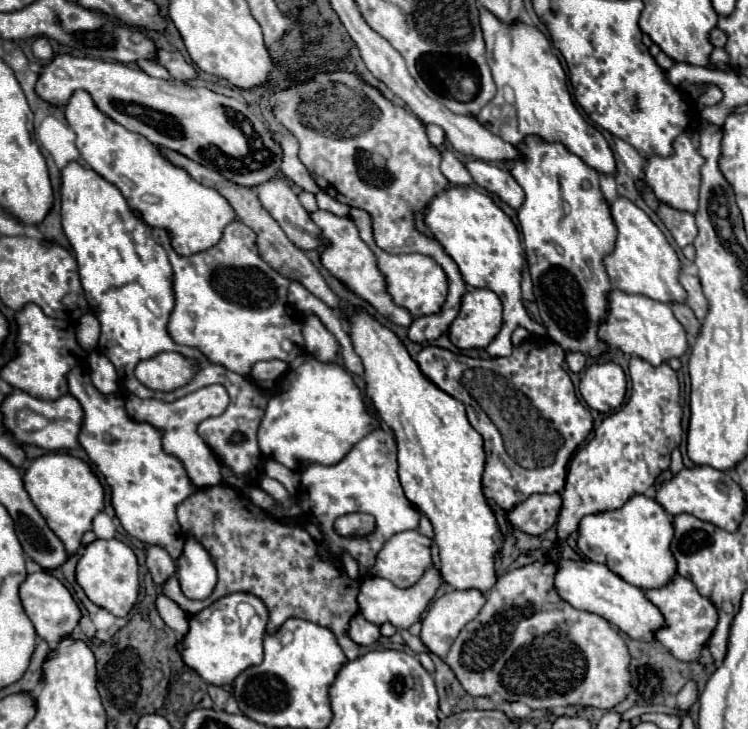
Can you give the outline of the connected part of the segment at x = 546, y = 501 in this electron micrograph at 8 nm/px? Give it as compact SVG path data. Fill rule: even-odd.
M533 494L525 502L519 502L515 508L511 508L507 512L507 520L511 522L513 528L529 536L541 536L555 524L559 510L561 510L559 494Z

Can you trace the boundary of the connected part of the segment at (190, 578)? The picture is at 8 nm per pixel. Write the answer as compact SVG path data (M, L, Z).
M187 536L183 554L177 558L177 580L187 598L207 598L217 582L217 568L211 554L195 536Z

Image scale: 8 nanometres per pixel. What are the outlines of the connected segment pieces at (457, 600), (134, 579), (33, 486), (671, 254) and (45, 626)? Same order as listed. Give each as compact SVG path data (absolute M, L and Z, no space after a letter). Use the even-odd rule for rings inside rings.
M475 588L451 590L441 598L433 600L425 618L421 620L423 644L439 658L445 658L461 628L469 620L473 620L475 614L479 614L485 600L487 600L485 594Z
M95 540L85 546L83 556L77 562L75 578L85 590L87 598L113 616L127 616L139 594L139 566L135 552L119 540Z
M43 454L35 458L23 476L25 490L29 492L33 504L47 520L47 526L57 534L57 538L65 544L67 554L75 554L81 550L81 538L87 530L91 530L91 520L97 512L103 510L103 486L91 468L69 454Z
M617 196L613 202L609 202L609 210L617 226L615 250L603 258L611 286L627 294L643 294L665 304L685 302L683 288L677 280L681 268L679 258L667 242L665 234L657 228L657 224L641 208L637 208L631 200L623 196Z
M39 570L33 574L27 574L25 582L19 588L21 592L21 604L29 616L29 620L33 622L37 634L49 642L49 644L57 644L63 636L69 636L73 632L73 628L77 626L79 618L81 618L81 610L75 604L73 596L69 594L69 590L49 572Z

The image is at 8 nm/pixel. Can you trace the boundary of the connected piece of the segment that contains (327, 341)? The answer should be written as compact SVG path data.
M311 314L303 318L303 338L305 338L305 350L309 354L319 358L321 362L335 360L339 344L317 316Z

